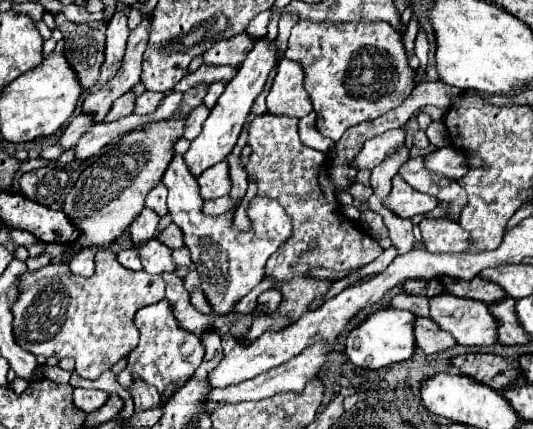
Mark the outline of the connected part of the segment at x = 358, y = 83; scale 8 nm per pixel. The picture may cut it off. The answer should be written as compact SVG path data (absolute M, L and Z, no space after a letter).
M299 20L289 36L289 48L285 52L289 60L295 60L303 68L303 86L311 98L313 110L317 114L315 128L331 138L333 142L339 142L343 132L351 126L357 126L361 122L371 122L389 110L403 104L403 100L413 90L413 70L407 64L407 54L401 42L401 34L383 20L375 22L311 22L311 20Z

